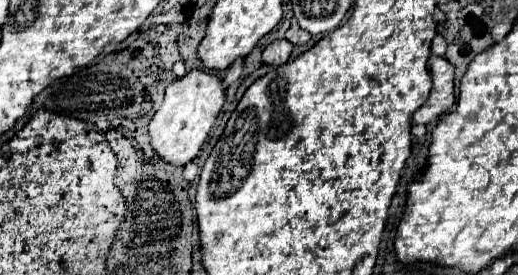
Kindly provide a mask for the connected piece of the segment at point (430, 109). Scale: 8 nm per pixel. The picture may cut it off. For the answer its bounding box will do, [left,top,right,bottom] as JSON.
[411,55,455,125]

